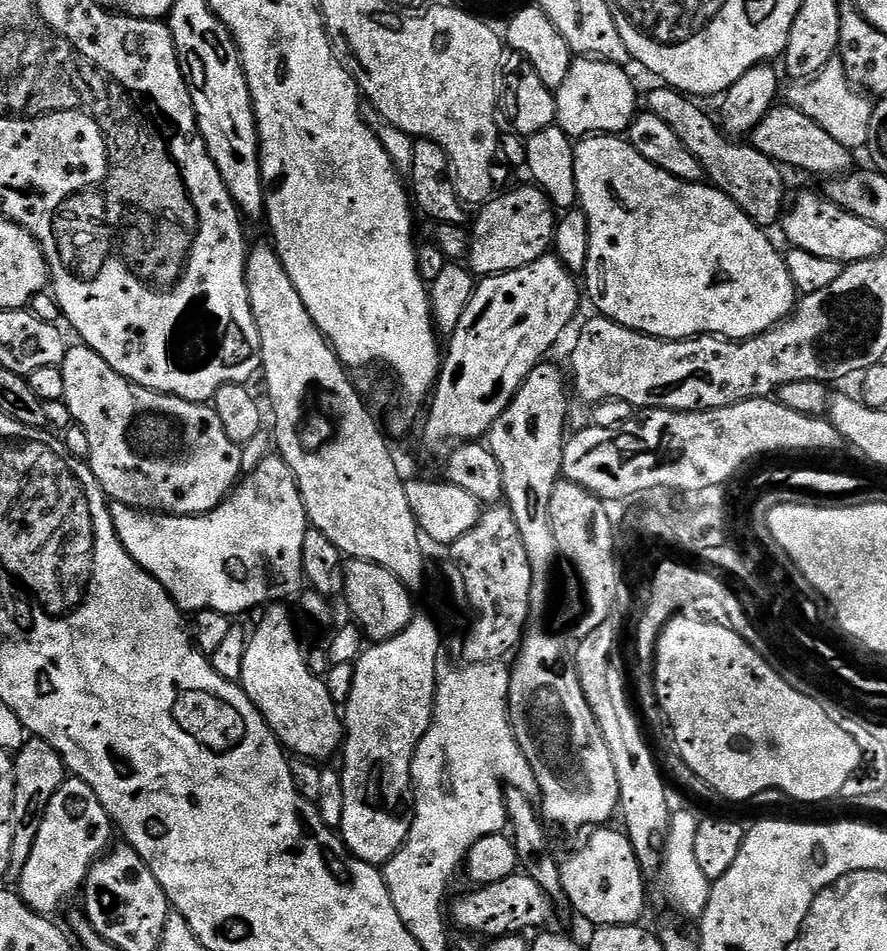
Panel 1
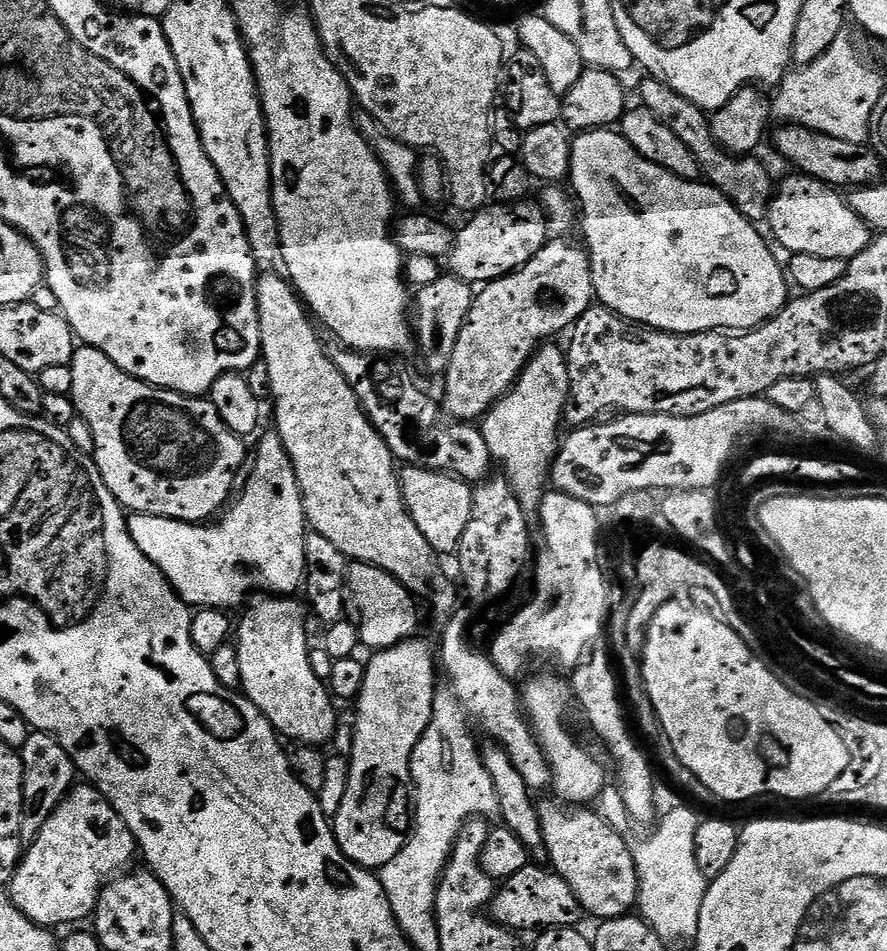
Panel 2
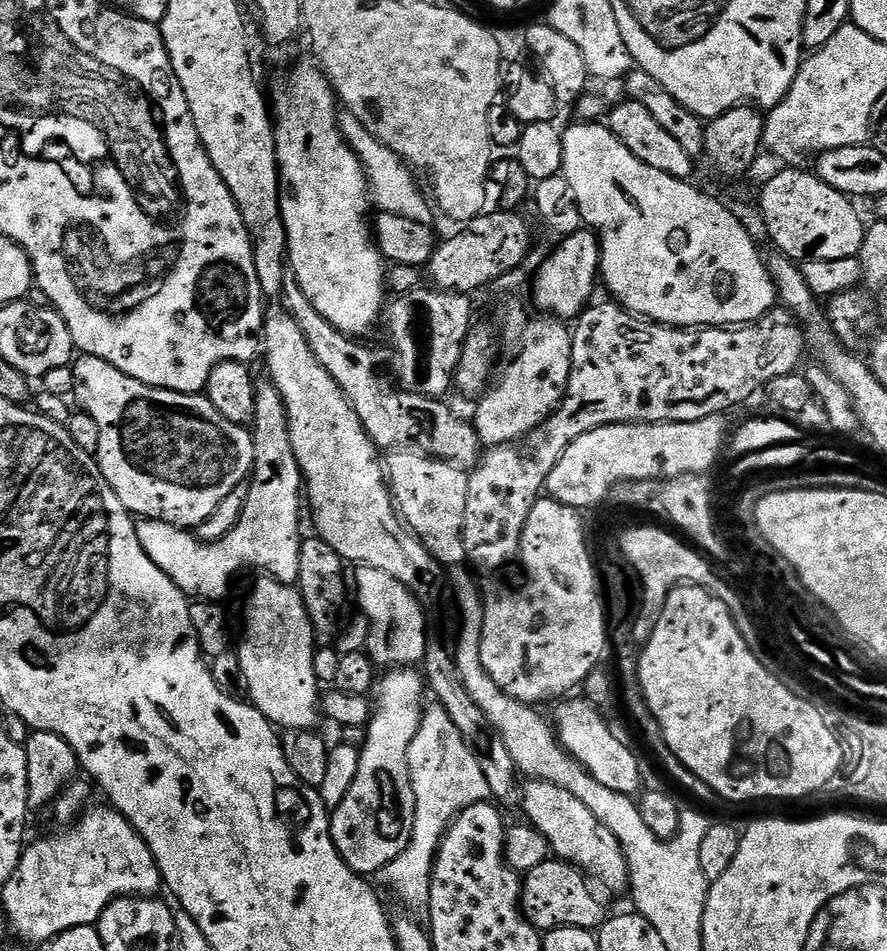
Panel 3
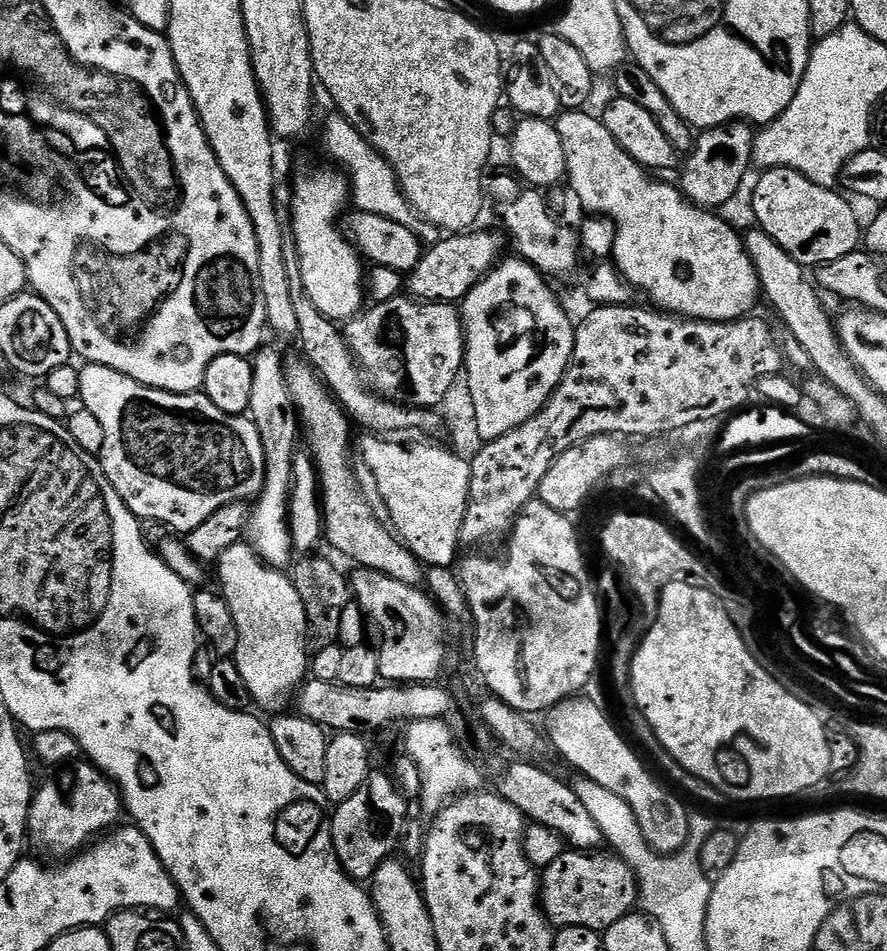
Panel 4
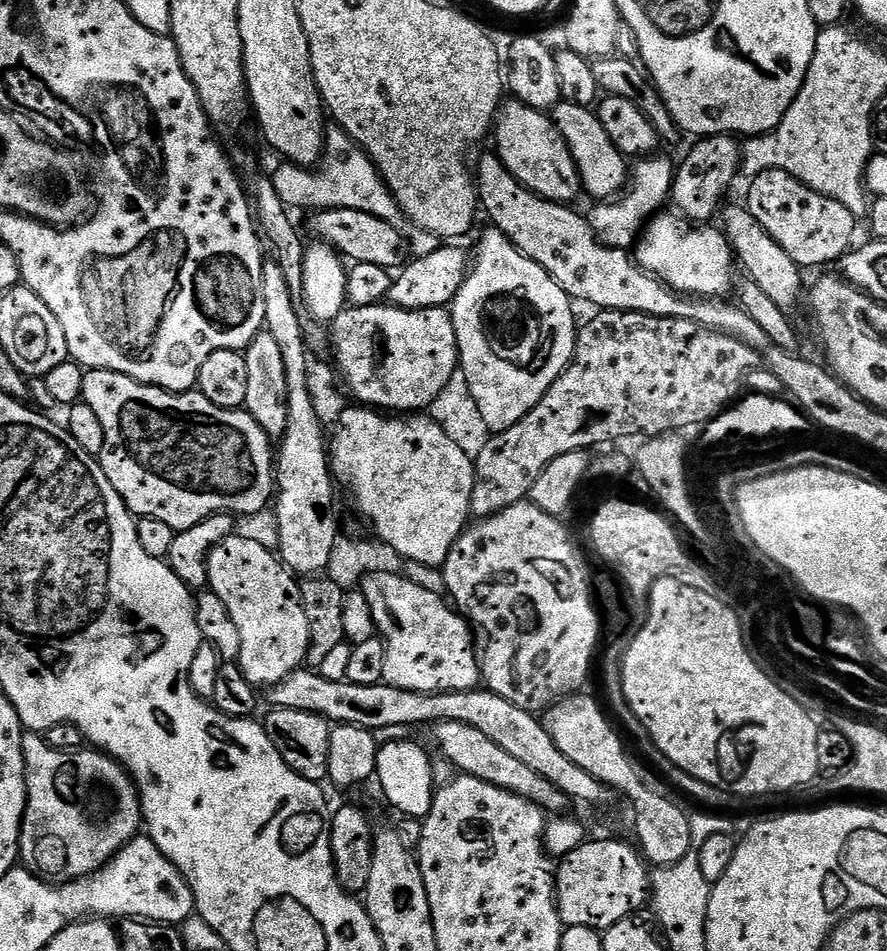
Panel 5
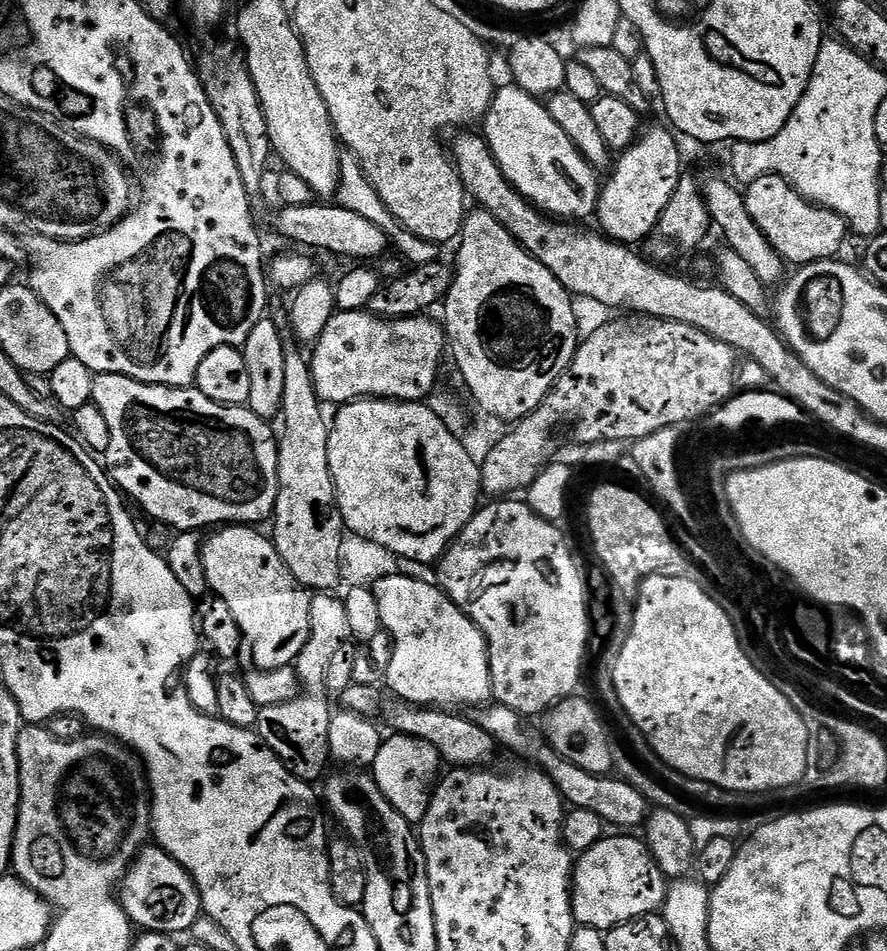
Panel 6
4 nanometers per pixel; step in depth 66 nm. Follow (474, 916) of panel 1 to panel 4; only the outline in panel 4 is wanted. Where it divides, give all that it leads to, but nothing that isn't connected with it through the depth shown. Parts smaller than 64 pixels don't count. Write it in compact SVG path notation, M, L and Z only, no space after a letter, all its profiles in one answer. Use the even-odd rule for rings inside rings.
M565 850L561 856L554 858L554 862L550 862L548 868L543 869L540 876L538 899L540 907L544 910L544 916L553 929L586 926L586 930L594 930L603 934L608 931L610 926L614 926L614 922L629 915L637 907L636 876L632 872L632 867L611 851Z

